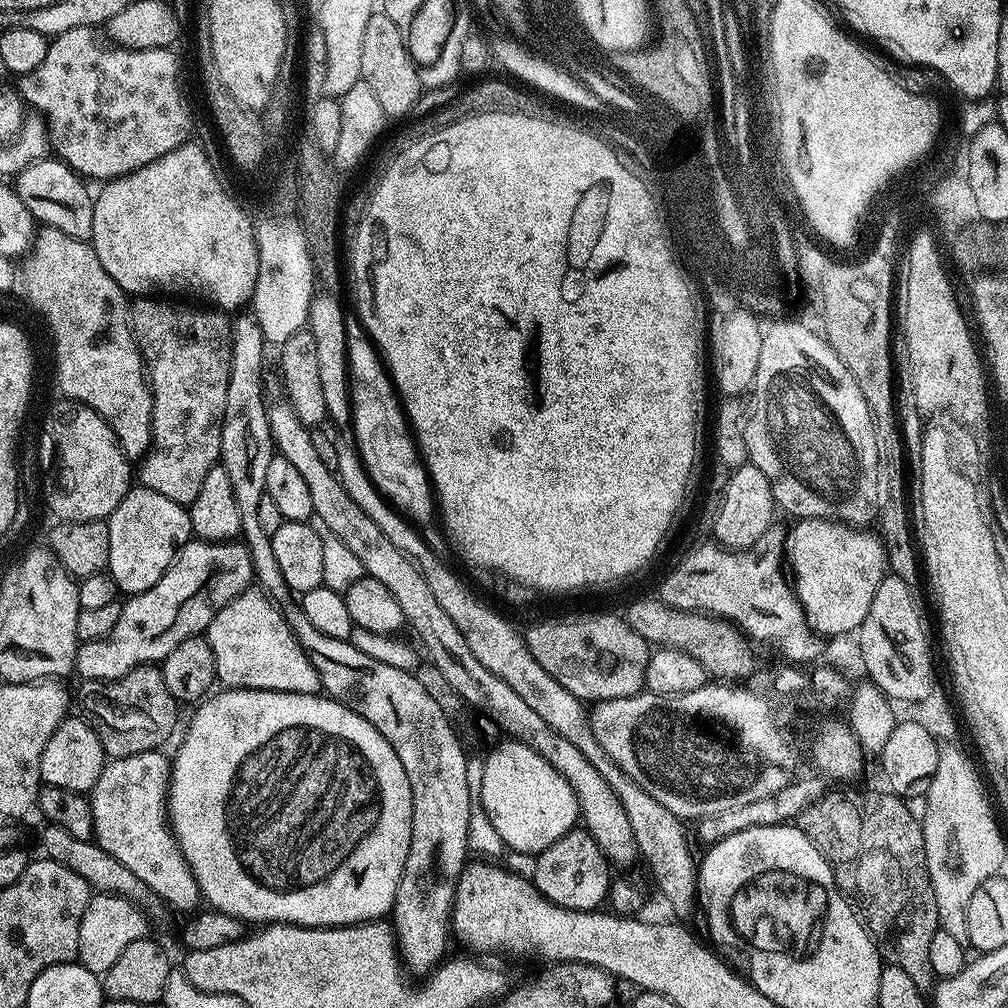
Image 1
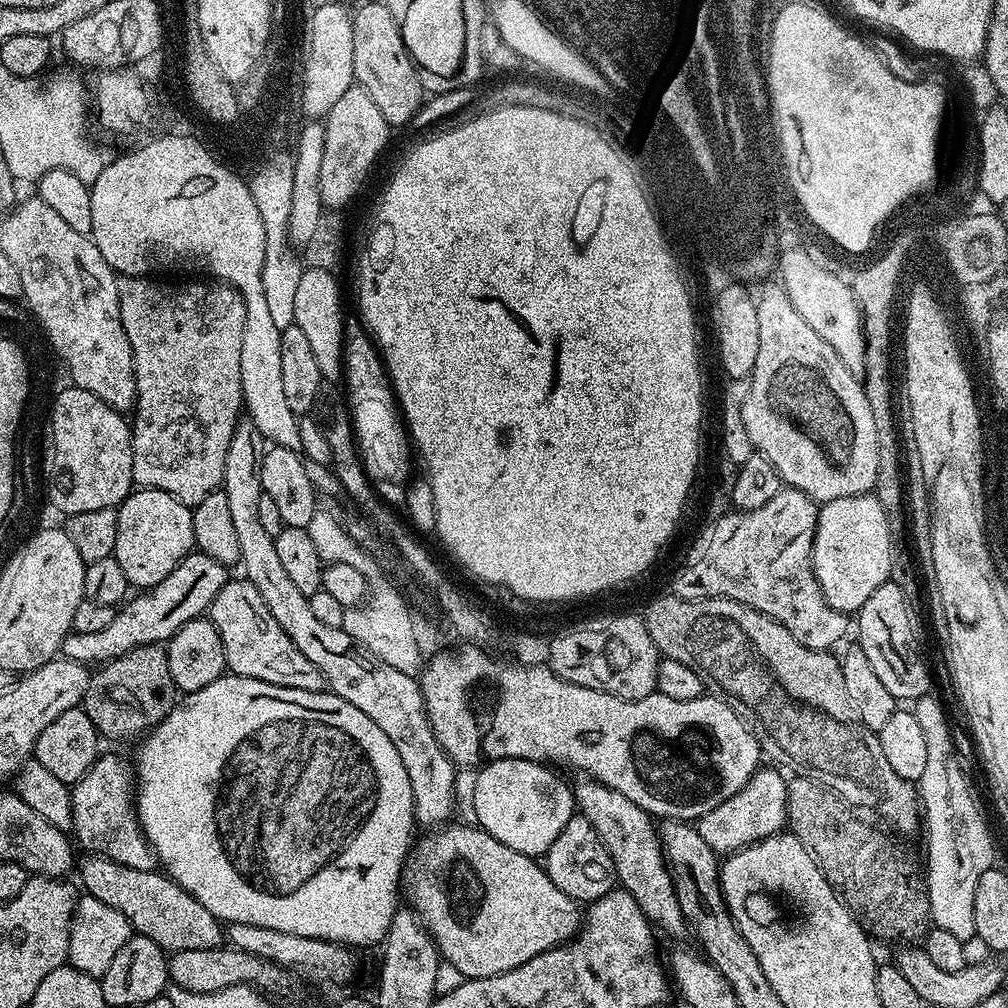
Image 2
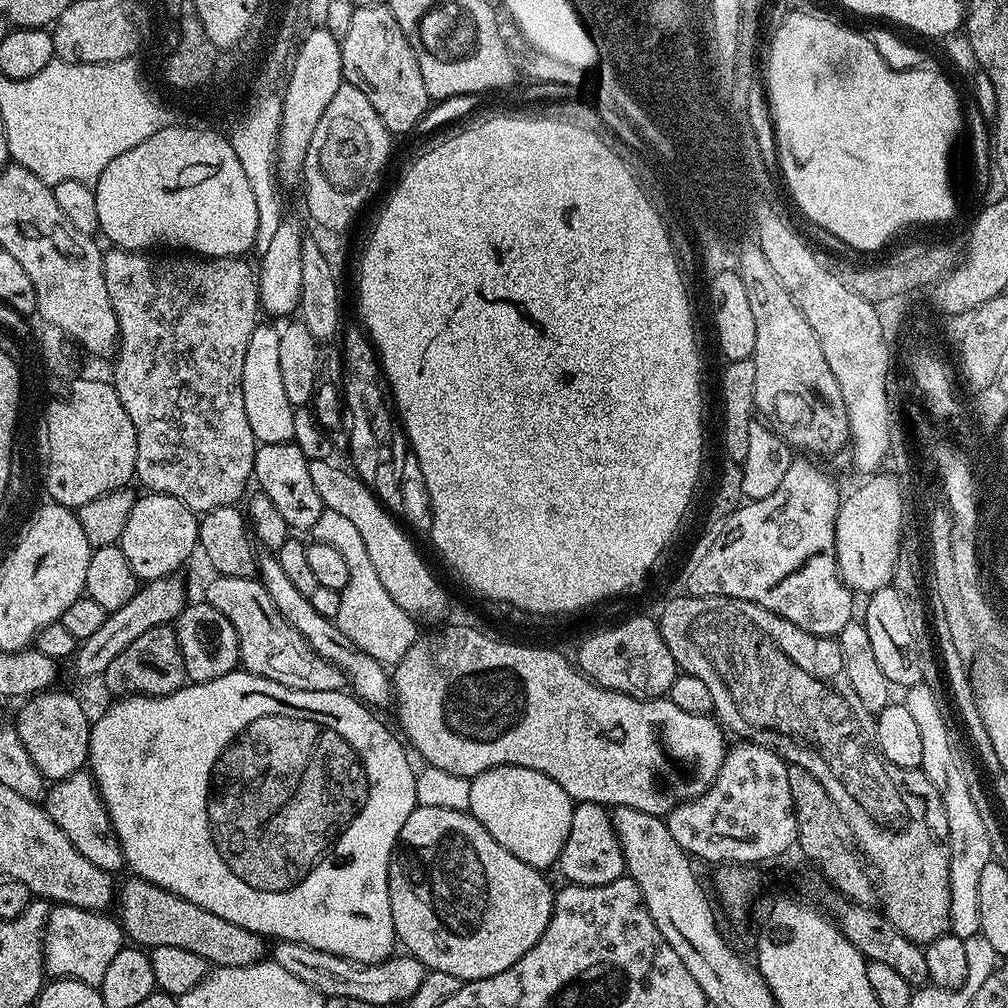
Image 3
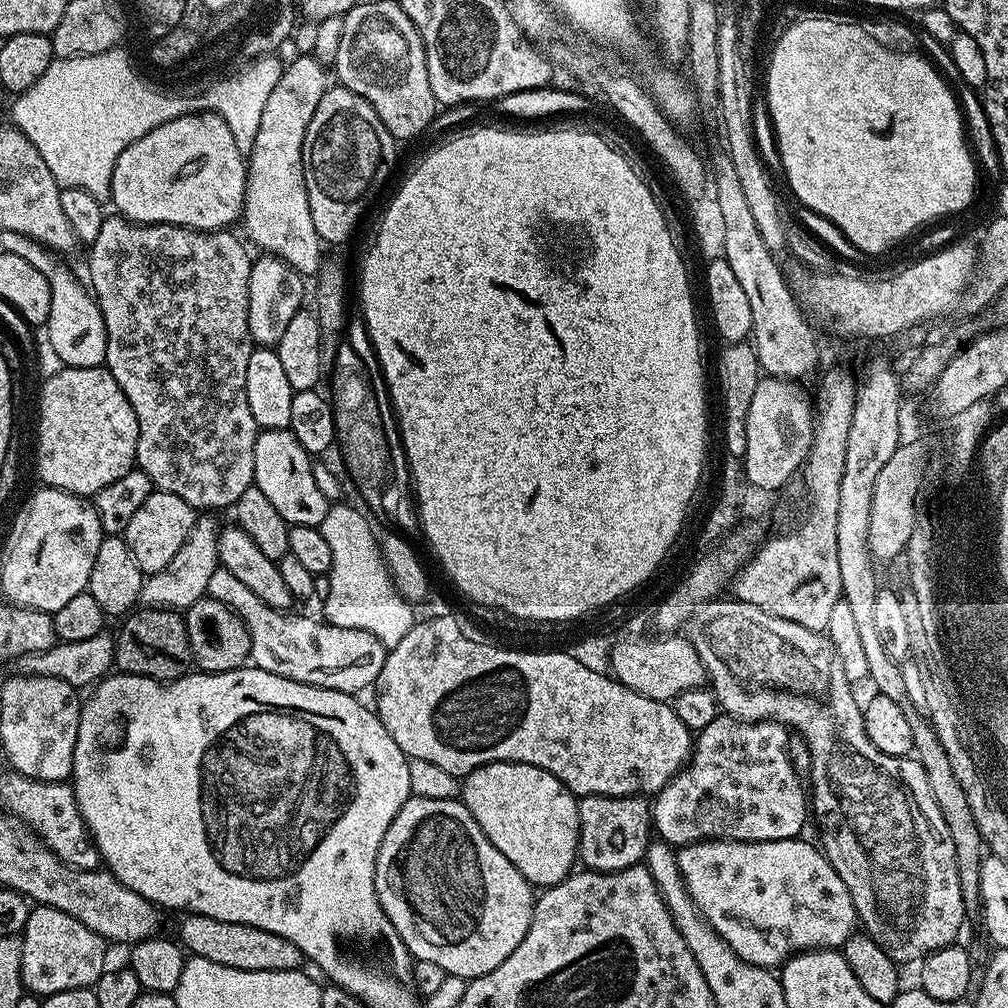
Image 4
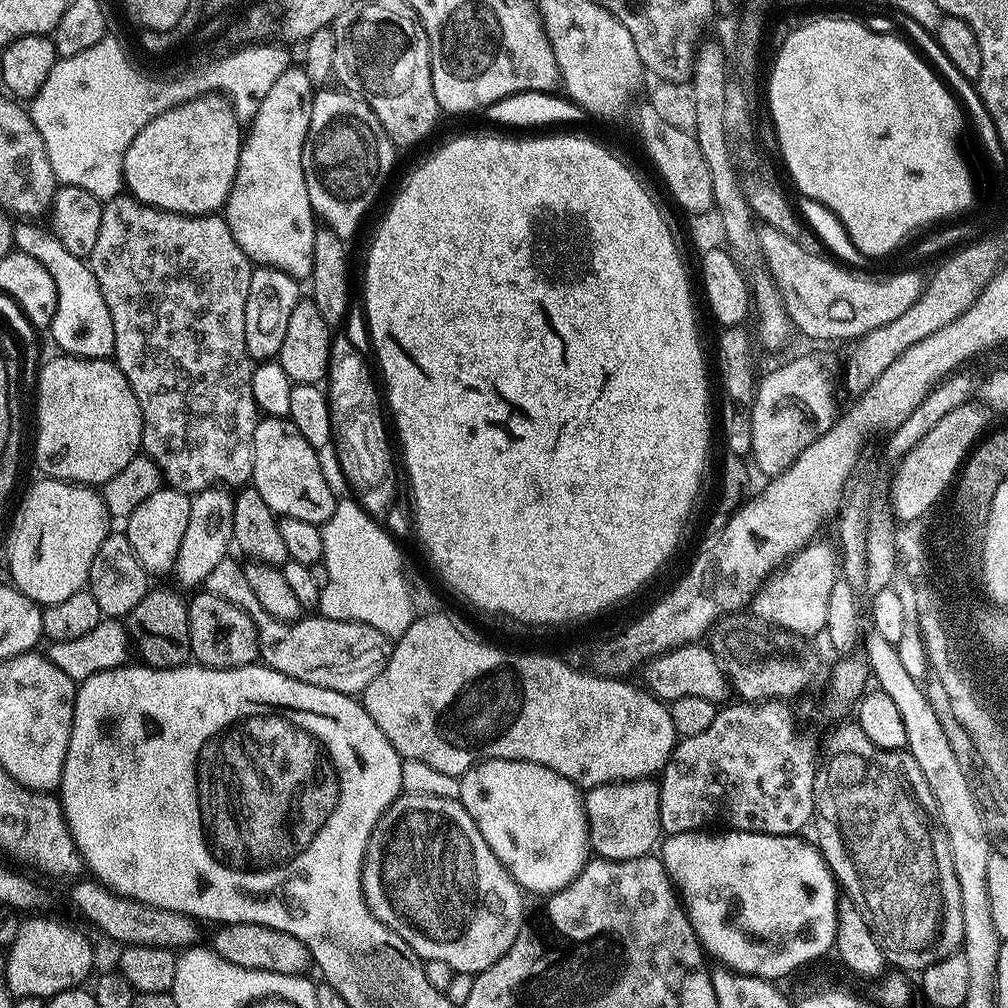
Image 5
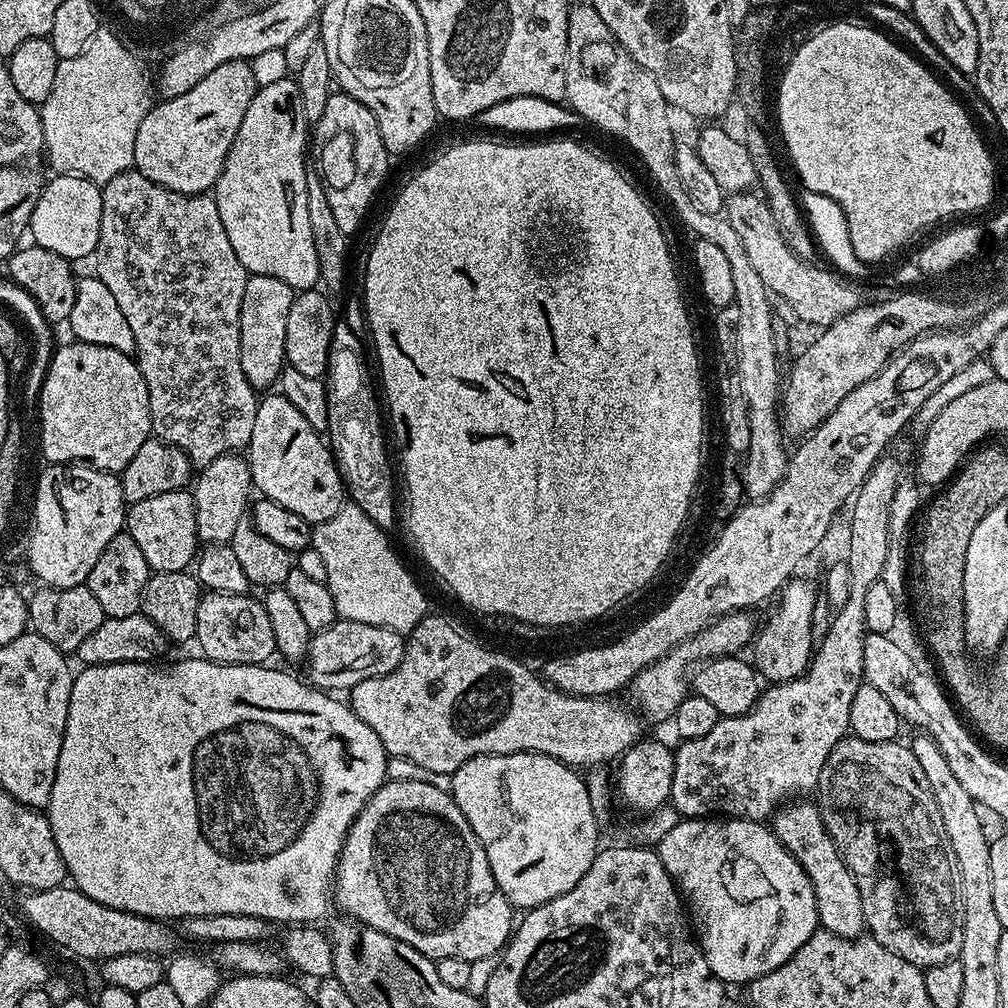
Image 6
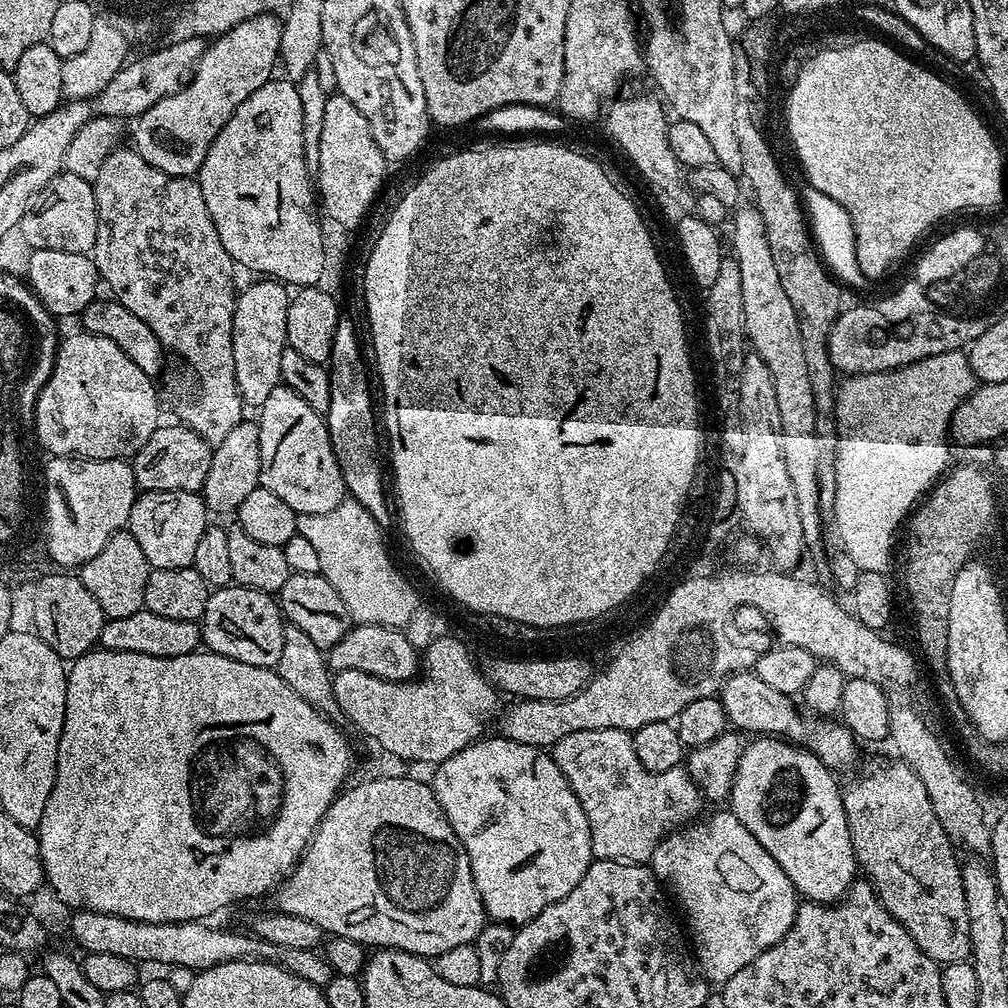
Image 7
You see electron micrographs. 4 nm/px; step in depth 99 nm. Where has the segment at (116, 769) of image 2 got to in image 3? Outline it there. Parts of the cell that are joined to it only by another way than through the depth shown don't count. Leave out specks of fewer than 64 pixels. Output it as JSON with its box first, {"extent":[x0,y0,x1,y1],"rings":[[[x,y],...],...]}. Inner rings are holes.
{"extent":[42,770,125,874],"rings":[[[81,770],[55,781],[47,789],[42,807],[54,822],[54,826],[58,826],[58,830],[62,830],[62,834],[66,834],[70,842],[74,842],[74,850],[78,850],[82,858],[94,862],[94,866],[98,866],[104,872],[113,874],[119,873],[119,868],[125,867],[124,855],[114,826],[110,822],[110,814],[106,810],[104,799],[96,789],[96,780],[91,771]]]}

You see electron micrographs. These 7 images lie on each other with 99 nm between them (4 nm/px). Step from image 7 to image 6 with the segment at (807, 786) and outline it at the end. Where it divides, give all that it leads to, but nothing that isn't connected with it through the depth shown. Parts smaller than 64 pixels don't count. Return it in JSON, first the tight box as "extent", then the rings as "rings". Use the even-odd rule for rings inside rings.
{"extent":[770,798,866,940],"rings":[[[796,798],[791,802],[781,803],[770,817],[770,827],[778,842],[782,842],[782,846],[790,850],[802,870],[806,870],[810,886],[814,886],[819,927],[830,934],[851,940],[861,935],[866,928],[862,914],[862,894],[858,894],[852,872],[822,822],[819,807],[813,801],[811,804],[808,798]]]}

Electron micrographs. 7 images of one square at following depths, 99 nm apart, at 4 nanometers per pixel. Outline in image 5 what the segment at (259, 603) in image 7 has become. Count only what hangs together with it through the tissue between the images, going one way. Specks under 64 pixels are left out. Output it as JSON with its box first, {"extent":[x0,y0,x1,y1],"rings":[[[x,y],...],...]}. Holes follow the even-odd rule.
{"extent":[188,590,260,668],"rings":[[[200,590],[196,597],[188,600],[188,621],[190,622],[191,659],[206,668],[244,668],[260,660],[260,643],[256,624],[236,604],[218,598],[213,592]]]}

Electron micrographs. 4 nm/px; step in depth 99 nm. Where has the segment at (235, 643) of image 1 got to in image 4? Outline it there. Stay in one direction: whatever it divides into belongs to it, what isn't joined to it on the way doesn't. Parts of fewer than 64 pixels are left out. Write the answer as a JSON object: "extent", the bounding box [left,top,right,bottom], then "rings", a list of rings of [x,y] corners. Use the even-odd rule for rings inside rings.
{"extent":[208,567,386,694],"rings":[[[221,567],[210,574],[208,596],[238,614],[246,626],[250,634],[250,660],[255,667],[294,682],[339,692],[360,694],[363,688],[371,689],[375,685],[384,665],[386,649],[372,634],[366,634],[364,630],[339,628],[312,616],[291,616],[291,611],[266,606],[258,594],[253,594],[246,587],[246,582],[238,582],[230,570]]]}

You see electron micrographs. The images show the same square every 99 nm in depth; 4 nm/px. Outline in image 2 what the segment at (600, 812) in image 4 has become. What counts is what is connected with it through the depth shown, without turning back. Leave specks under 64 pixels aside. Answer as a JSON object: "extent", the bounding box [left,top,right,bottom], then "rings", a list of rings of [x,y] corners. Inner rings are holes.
{"extent":[542,814,618,902],"rings":[[[574,814],[570,822],[562,826],[562,834],[554,838],[542,857],[542,867],[548,873],[550,882],[554,882],[554,886],[558,886],[562,894],[577,902],[591,902],[602,898],[618,884],[614,862],[606,846],[598,838],[594,826],[590,826],[587,818],[579,814]]]}

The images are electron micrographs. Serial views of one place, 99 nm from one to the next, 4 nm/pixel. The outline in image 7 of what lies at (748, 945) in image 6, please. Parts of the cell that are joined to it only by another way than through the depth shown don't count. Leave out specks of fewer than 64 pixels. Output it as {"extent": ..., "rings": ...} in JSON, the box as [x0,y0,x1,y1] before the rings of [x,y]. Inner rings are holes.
{"extent":[650,810,798,986],"rings":[[[724,810],[724,812],[716,812],[712,817],[703,820],[695,821],[690,825],[677,829],[671,835],[667,836],[655,848],[650,861],[650,867],[656,875],[656,879],[669,892],[669,895],[674,900],[676,898],[684,914],[682,918],[701,972],[707,977],[709,983],[722,986],[727,980],[734,978],[734,974],[738,974],[738,970],[742,970],[742,966],[750,966],[750,962],[754,962],[754,958],[758,958],[758,954],[762,954],[770,946],[777,944],[787,934],[796,917],[798,893],[794,885],[790,882],[790,878],[786,878],[786,870],[782,870],[782,866],[778,866],[778,862],[774,862],[774,858],[770,858],[770,854],[766,854],[766,846],[762,846],[762,842],[758,842],[758,838],[754,838],[754,834],[750,834],[750,830],[746,830],[746,826],[742,826],[742,822],[738,822],[738,818],[733,816],[731,811]]]}

